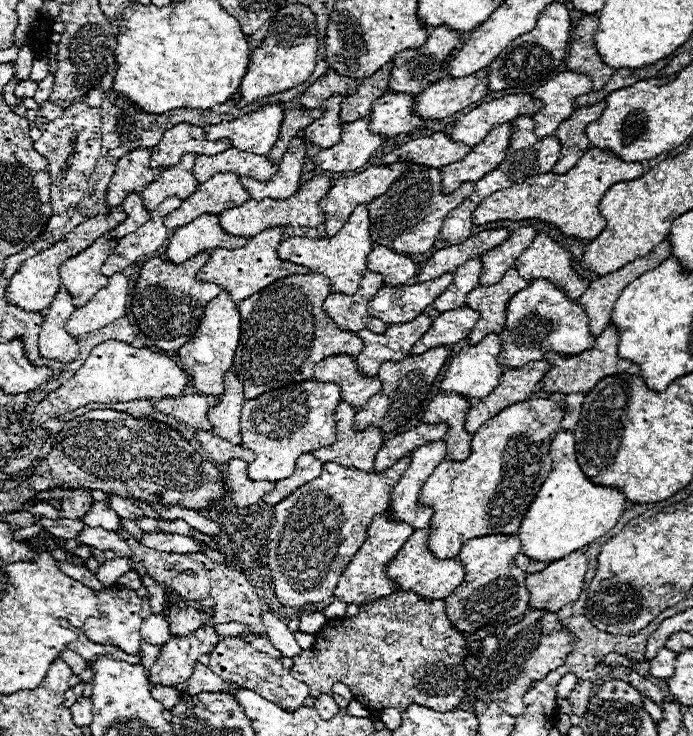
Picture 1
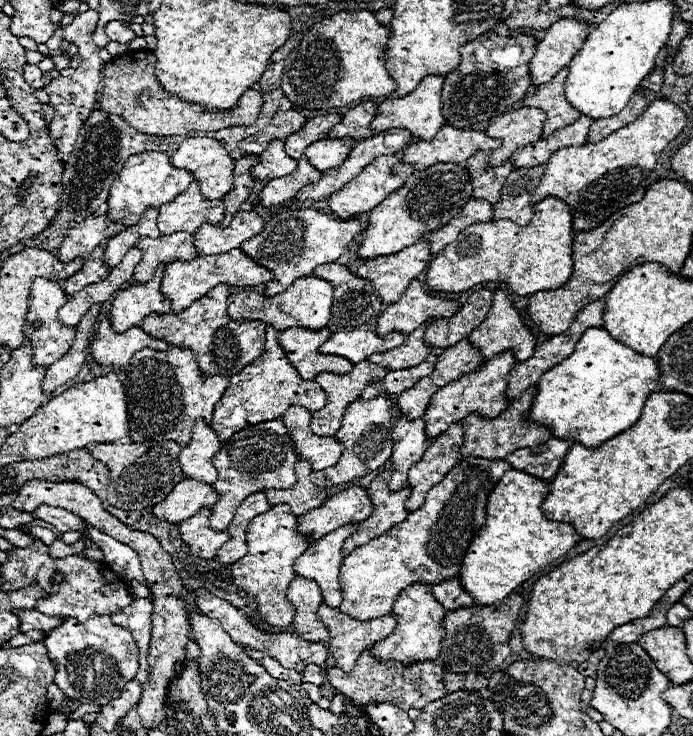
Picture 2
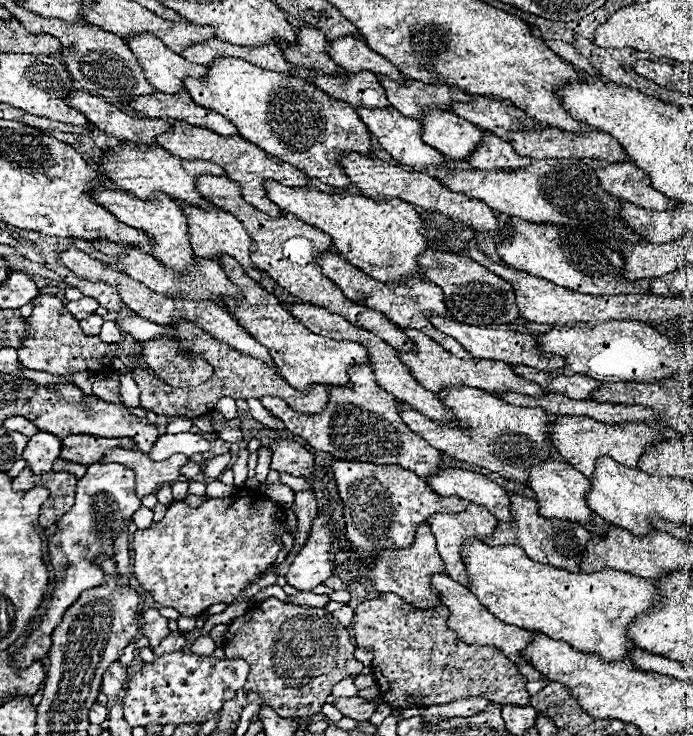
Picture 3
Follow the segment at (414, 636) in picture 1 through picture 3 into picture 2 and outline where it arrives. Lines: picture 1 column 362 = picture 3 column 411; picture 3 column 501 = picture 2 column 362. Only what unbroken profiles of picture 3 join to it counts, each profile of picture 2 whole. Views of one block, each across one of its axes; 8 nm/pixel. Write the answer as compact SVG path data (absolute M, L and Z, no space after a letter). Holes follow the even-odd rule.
M364 650L360 654L360 658L356 660L354 668L350 672L340 670L338 666L330 666L326 668L326 678L328 684L332 688L336 688L338 692L342 692L346 698L366 704L368 700L376 700L376 702L392 702L394 706L402 708L402 710L410 710L410 708L418 708L422 710L424 706L428 706L434 700L444 698L446 692L446 684L444 684L444 668L424 660L424 662L414 662L410 666L402 664L402 662L380 662L372 656L372 650Z

